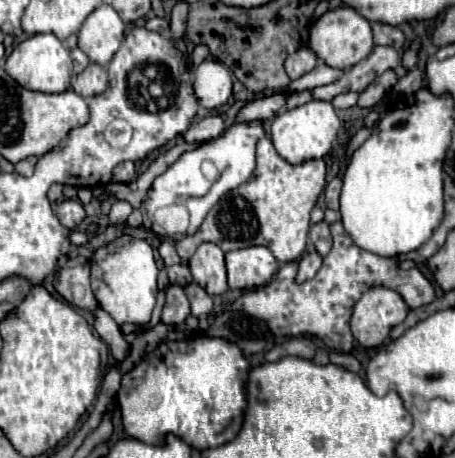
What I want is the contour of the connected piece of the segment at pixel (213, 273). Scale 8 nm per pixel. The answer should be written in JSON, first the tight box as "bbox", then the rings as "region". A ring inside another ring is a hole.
{"bbox":[189,244,227,296],"region":[[[201,244],[189,260],[193,280],[205,288],[209,296],[227,292],[227,272],[223,250],[217,244]]]}

